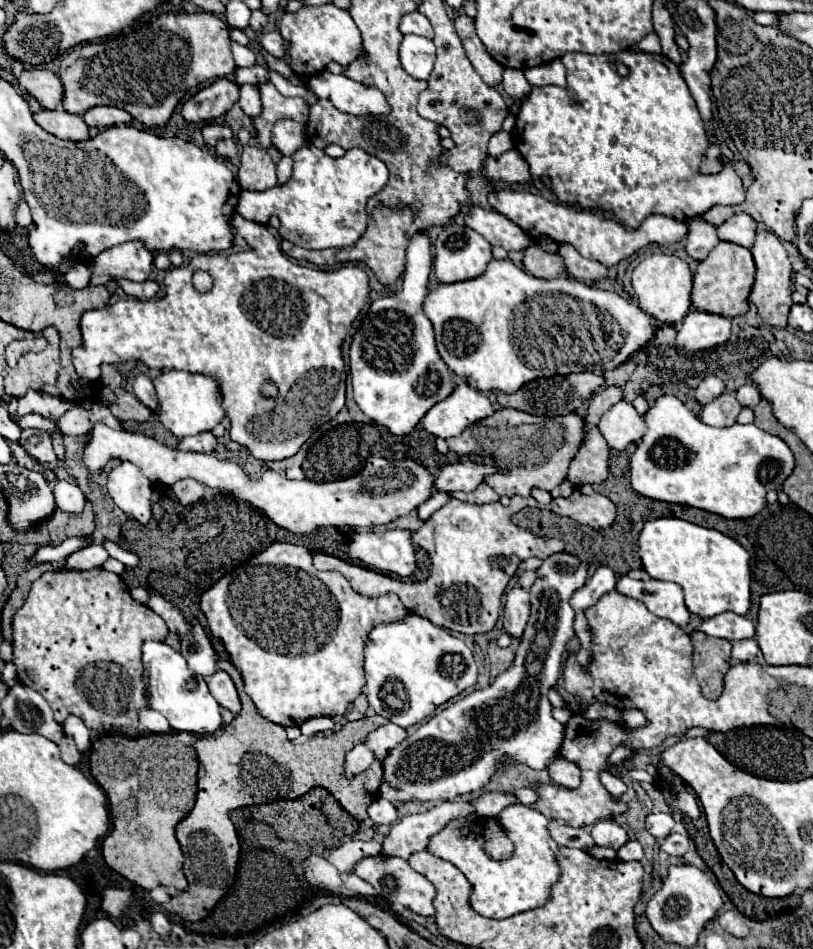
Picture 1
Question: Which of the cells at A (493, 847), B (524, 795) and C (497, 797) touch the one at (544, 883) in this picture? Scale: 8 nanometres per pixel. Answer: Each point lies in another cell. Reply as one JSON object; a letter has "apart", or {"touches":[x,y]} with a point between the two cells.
{"A":{"touches":[486,840]},"B":{"touches":[524,804]},"C":{"touches":[505,808]}}

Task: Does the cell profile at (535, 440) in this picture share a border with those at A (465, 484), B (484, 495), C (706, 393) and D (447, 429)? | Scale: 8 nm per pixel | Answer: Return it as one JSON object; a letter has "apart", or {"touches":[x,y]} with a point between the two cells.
{"A":{"touches":[492,474]},"B":{"touches":[492,488]},"C":"apart","D":{"touches":[468,425]}}

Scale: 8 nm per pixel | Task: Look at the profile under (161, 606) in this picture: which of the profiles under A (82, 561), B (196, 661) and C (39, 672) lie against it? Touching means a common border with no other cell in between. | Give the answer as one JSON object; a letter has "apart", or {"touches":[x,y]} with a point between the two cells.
{"A":"apart","B":{"touches":[187,629]},"C":{"touches":[159,616]}}

